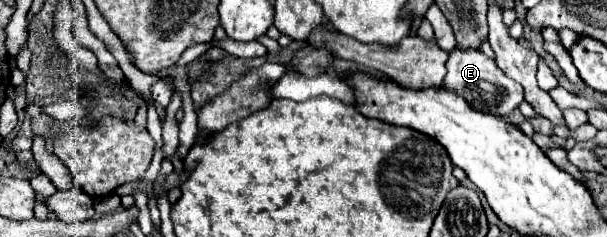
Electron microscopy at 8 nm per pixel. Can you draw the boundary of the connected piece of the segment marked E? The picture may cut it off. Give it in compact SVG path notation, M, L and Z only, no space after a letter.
M454 48L454 52L450 54L450 58L446 62L446 68L448 68L448 74L444 78L444 88L462 96L476 110L492 112L500 118L506 118L512 110L518 108L520 102L524 102L524 90L520 88L520 84L516 84L516 80L504 76L504 72L500 72L496 62L490 60L488 56L484 56L480 50L462 52L462 50Z

